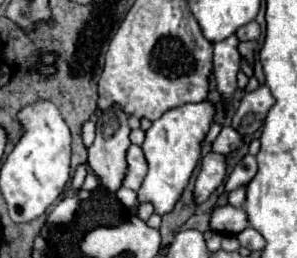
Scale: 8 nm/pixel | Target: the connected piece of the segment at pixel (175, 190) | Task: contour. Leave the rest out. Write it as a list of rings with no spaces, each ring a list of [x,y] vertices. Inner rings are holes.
[[[211,101],[203,103],[187,103],[181,107],[175,107],[167,113],[163,113],[157,121],[151,123],[151,127],[145,131],[145,141],[141,145],[145,153],[145,161],[149,165],[147,177],[137,191],[139,203],[151,203],[153,213],[167,215],[177,205],[179,197],[183,195],[185,187],[189,185],[189,179],[197,167],[199,155],[201,155],[201,143],[209,131],[209,125],[213,121],[215,107]]]

